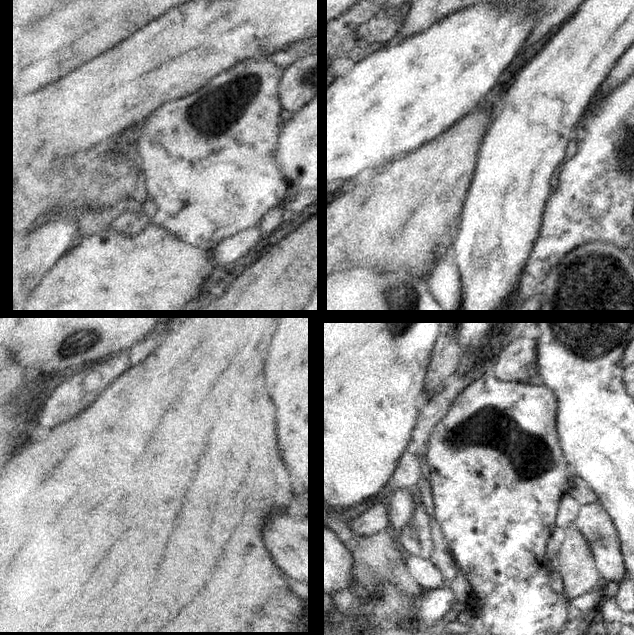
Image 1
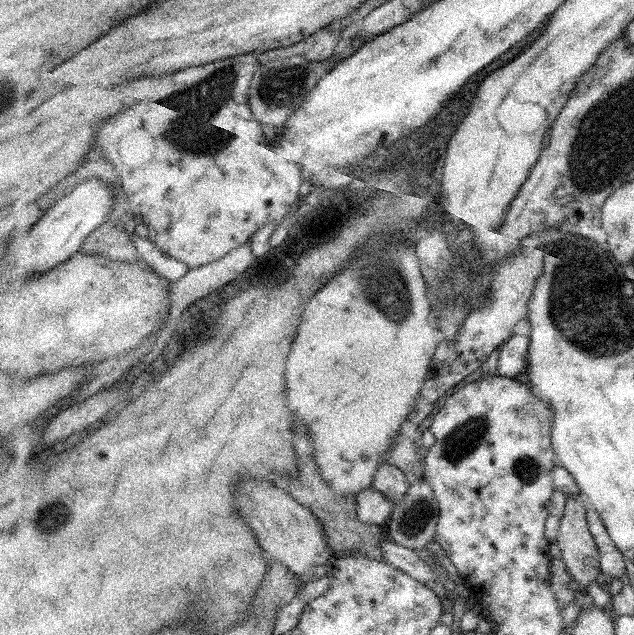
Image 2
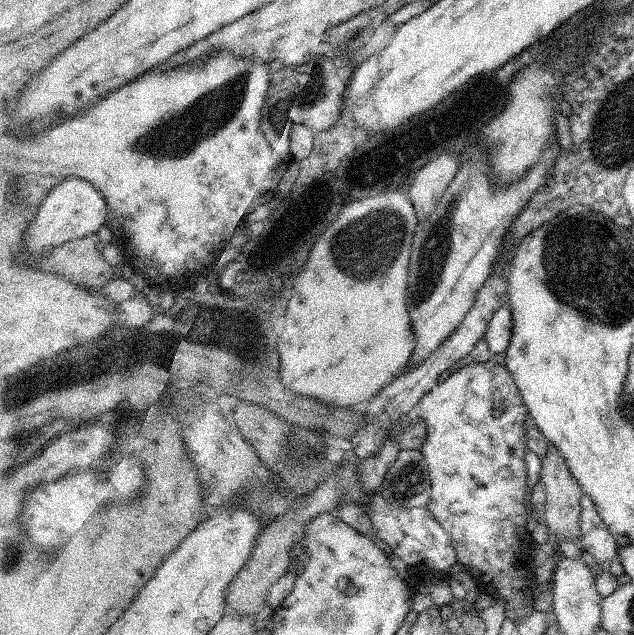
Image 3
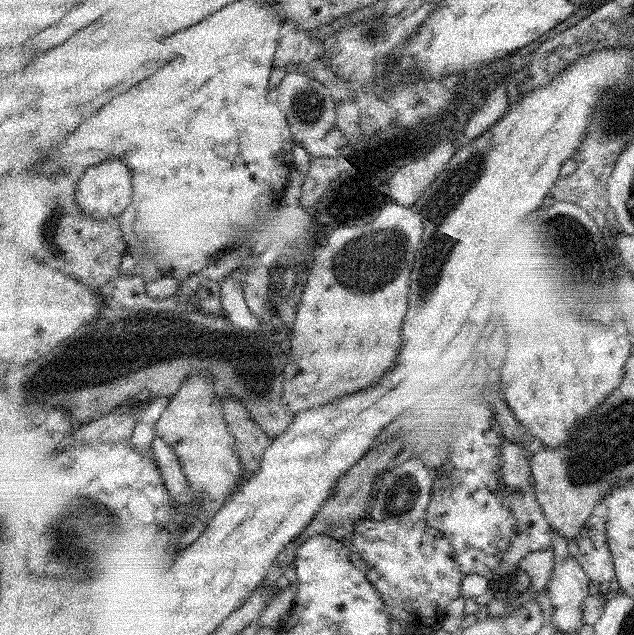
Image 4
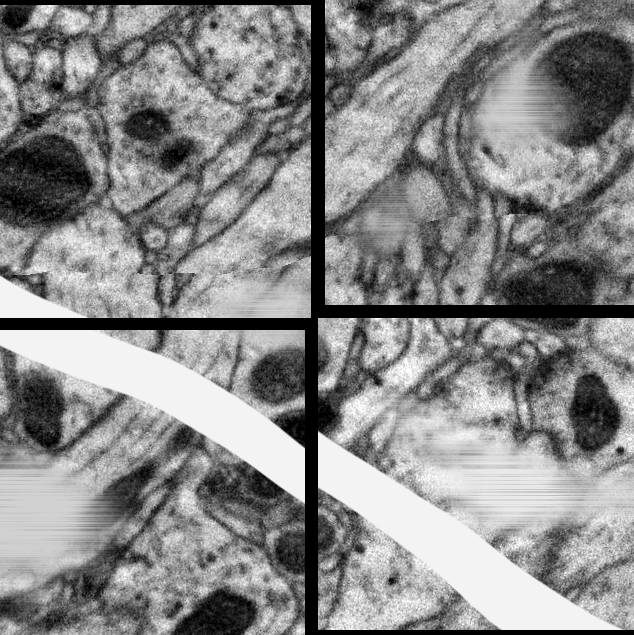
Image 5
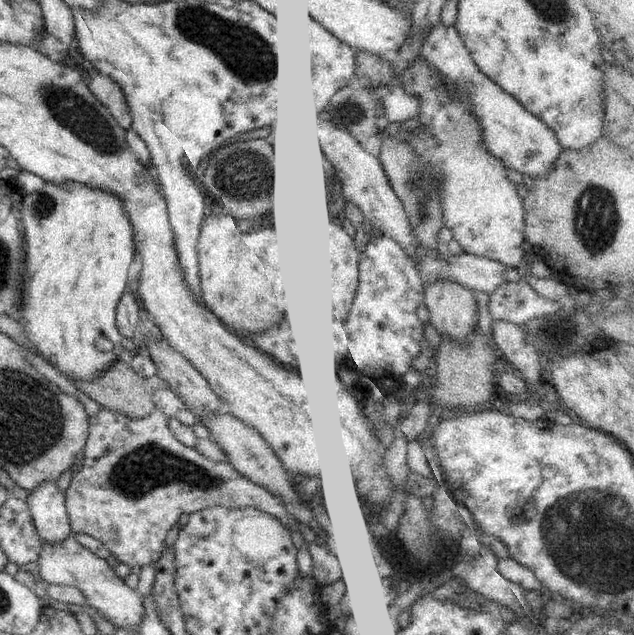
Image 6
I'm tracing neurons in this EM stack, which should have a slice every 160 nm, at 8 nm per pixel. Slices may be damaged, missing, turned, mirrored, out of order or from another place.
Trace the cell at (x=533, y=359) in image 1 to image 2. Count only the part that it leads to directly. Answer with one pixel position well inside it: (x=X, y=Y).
(x=514, y=360)

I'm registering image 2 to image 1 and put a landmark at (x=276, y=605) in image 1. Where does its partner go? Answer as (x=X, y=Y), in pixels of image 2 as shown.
(x=299, y=613)

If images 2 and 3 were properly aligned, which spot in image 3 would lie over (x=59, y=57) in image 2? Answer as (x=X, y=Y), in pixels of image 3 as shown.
(x=65, y=78)

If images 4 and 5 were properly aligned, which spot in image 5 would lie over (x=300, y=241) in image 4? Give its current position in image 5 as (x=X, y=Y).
(x=363, y=376)

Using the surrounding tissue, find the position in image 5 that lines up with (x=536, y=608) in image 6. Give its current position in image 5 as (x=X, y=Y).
(x=525, y=14)

